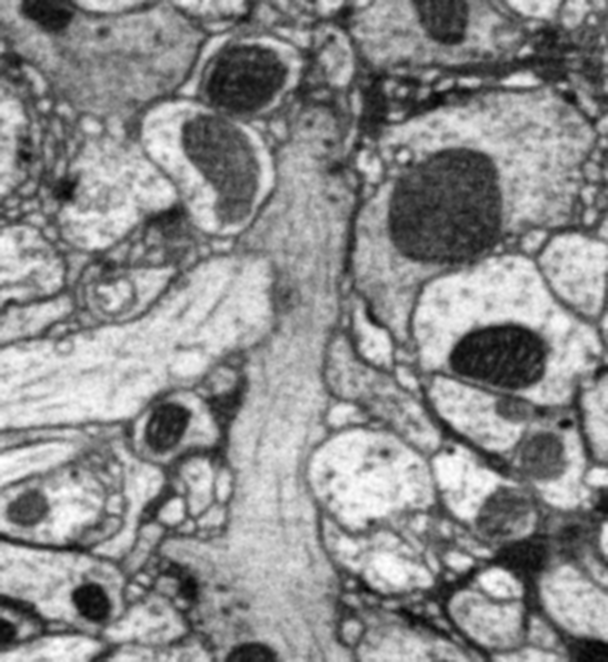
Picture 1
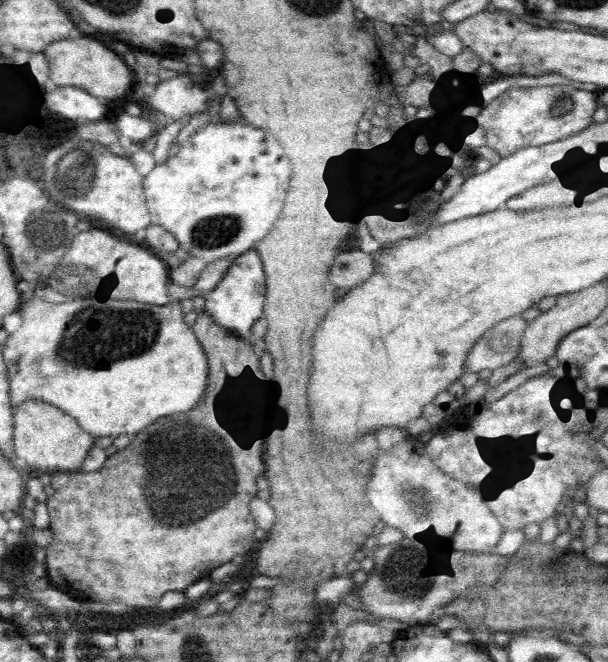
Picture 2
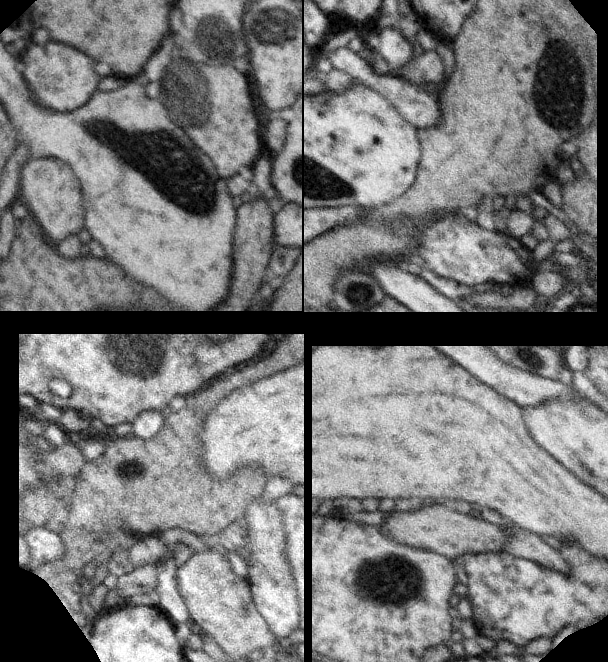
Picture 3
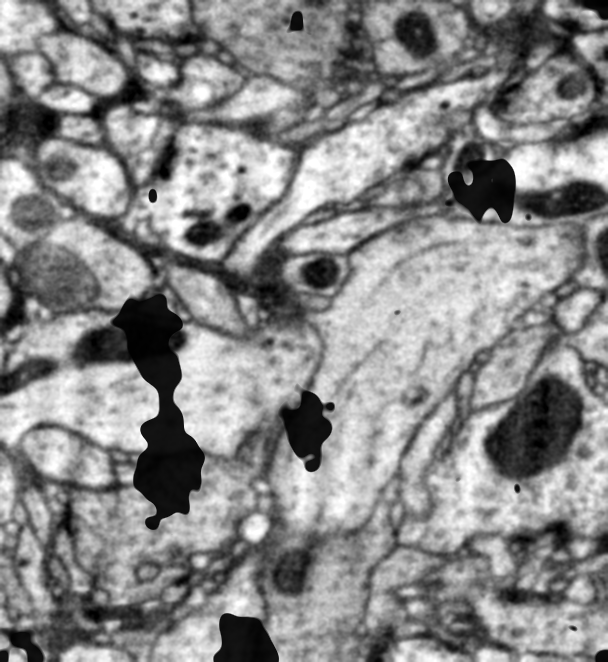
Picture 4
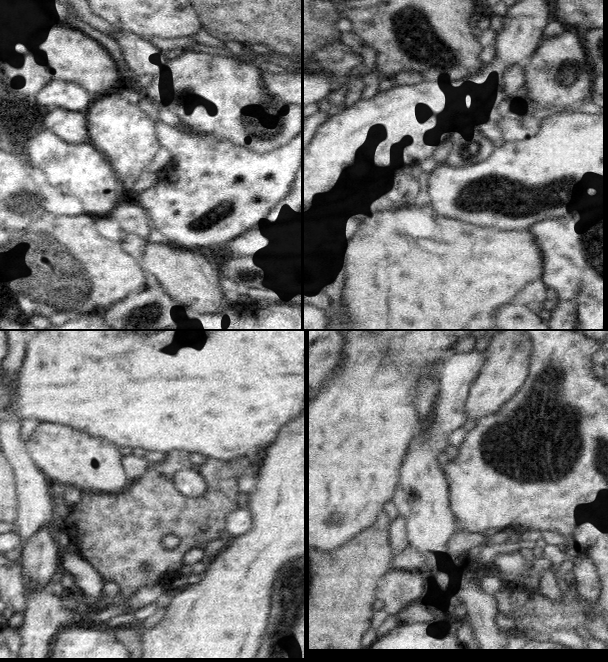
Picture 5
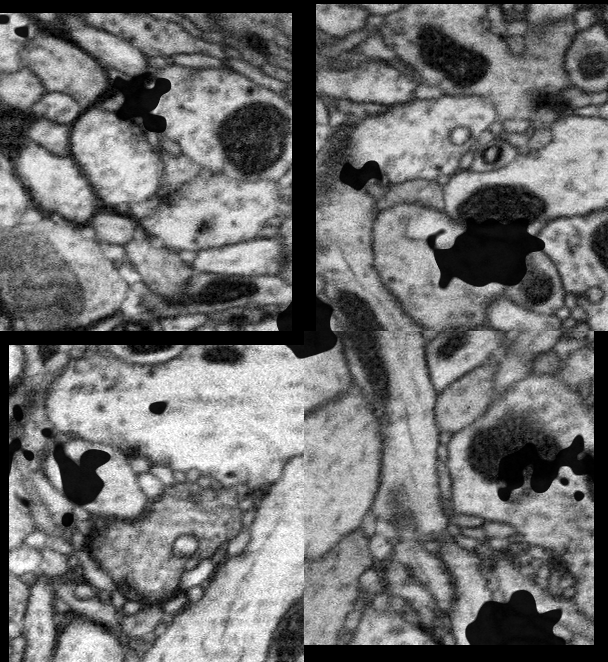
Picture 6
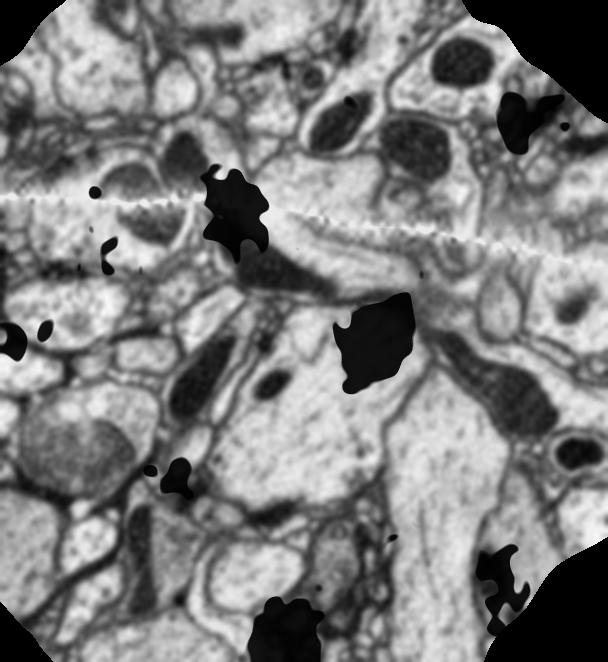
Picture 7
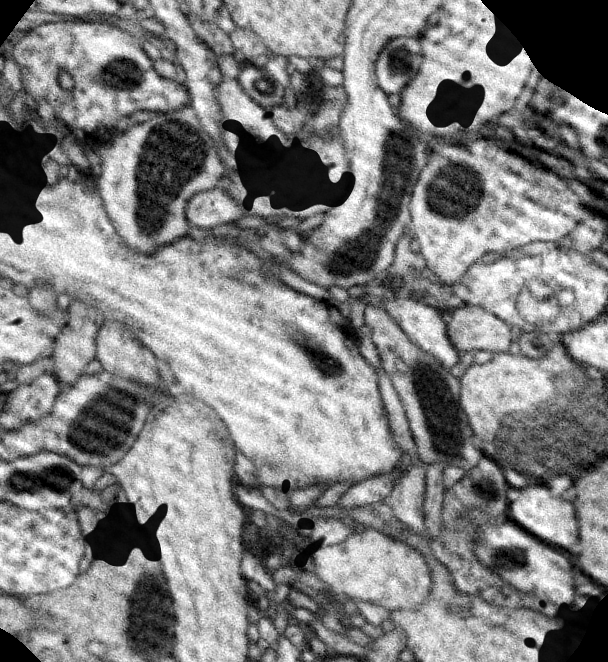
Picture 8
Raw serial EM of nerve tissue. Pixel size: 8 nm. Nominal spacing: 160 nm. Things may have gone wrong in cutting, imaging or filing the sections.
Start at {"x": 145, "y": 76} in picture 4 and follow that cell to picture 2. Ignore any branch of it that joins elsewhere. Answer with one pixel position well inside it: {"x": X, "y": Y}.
{"x": 176, "y": 97}

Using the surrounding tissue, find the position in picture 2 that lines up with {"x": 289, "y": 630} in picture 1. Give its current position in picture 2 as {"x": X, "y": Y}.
{"x": 280, "y": 33}

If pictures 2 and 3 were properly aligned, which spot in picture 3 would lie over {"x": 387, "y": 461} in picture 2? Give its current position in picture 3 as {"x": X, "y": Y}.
{"x": 276, "y": 481}

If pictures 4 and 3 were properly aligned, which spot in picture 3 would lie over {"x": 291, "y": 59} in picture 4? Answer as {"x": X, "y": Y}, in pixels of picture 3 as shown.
{"x": 492, "y": 126}

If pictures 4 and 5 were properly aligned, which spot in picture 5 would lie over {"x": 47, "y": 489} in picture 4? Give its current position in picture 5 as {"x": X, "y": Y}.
{"x": 46, "y": 484}

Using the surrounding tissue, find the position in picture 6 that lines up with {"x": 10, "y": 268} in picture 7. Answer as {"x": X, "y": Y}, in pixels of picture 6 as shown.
{"x": 107, "y": 95}

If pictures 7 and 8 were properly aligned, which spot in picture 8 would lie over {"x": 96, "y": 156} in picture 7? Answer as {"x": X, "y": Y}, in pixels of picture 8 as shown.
{"x": 486, "y": 141}

